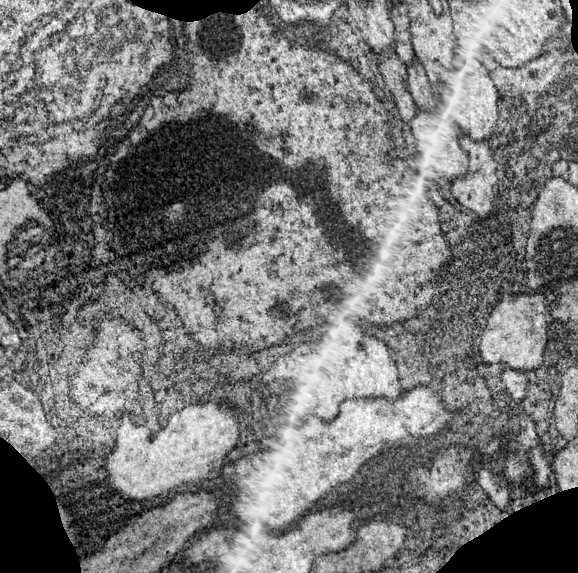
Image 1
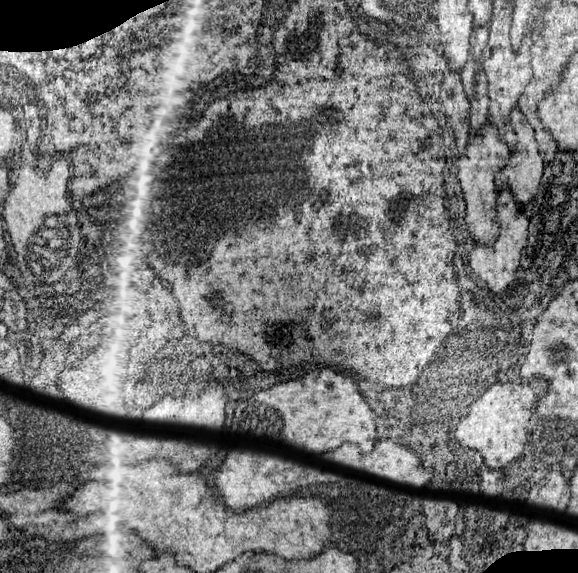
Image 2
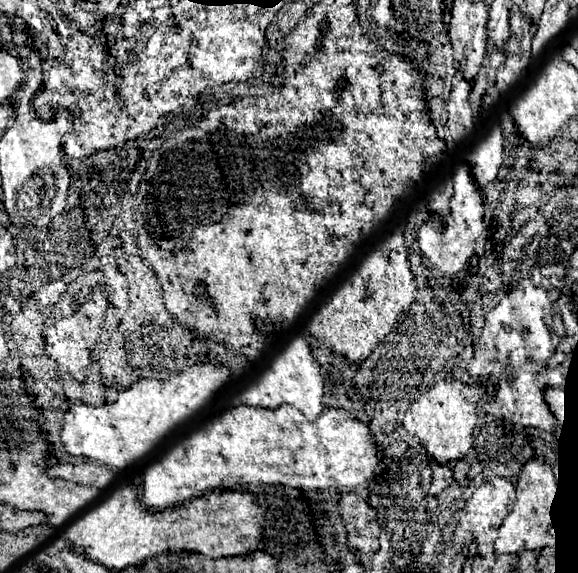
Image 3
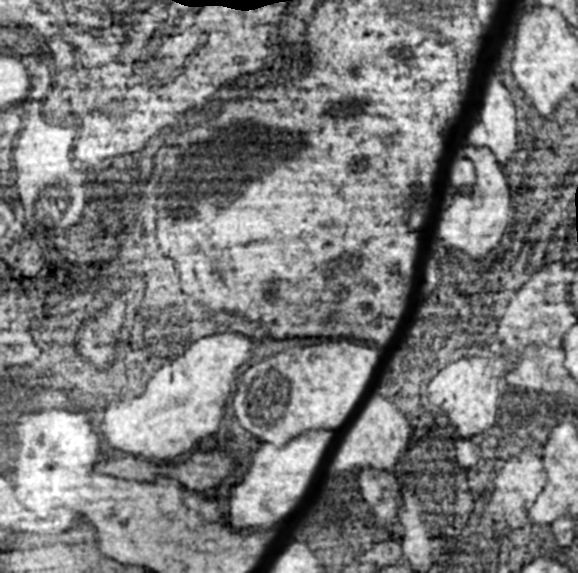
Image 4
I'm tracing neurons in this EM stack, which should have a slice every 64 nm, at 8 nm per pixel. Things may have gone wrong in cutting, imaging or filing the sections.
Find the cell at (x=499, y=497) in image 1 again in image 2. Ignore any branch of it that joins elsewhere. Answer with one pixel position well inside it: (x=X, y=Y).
(x=440, y=510)

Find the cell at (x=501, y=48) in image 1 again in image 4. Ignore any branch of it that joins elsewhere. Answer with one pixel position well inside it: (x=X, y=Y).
(x=548, y=60)

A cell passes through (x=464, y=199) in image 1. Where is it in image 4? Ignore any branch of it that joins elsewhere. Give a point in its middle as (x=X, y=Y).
(x=473, y=228)

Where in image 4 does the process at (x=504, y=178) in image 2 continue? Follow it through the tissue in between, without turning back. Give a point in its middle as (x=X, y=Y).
(x=499, y=121)

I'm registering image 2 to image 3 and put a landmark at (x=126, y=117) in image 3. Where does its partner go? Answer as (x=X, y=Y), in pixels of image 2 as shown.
(x=131, y=156)

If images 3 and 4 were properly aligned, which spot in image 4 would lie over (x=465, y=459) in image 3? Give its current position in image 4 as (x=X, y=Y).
(x=490, y=432)

